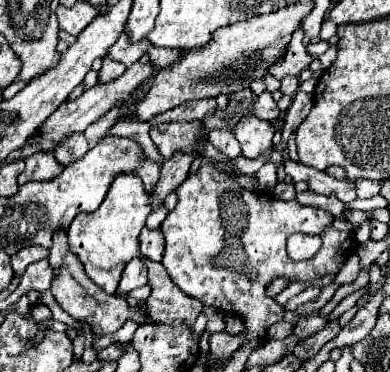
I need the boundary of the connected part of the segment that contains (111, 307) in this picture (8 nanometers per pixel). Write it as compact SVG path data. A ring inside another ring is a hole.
M56 232L56 234L54 234L54 244L52 244L50 256L48 256L50 266L56 270L56 278L54 278L54 282L52 282L50 292L52 292L52 296L56 298L56 302L58 302L72 318L76 318L76 320L86 320L86 322L90 324L90 328L92 328L92 332L94 332L96 338L100 338L100 336L104 336L104 334L112 334L112 332L118 330L128 318L136 320L138 324L142 324L142 322L148 320L140 308L136 308L136 310L130 308L128 302L126 302L122 296L118 296L118 294L114 294L114 296L104 294L104 292L86 276L86 272L82 272L82 264L78 264L78 258L68 258L68 256L72 256L72 254L70 254L70 248L68 248L68 244L66 244L66 232Z

